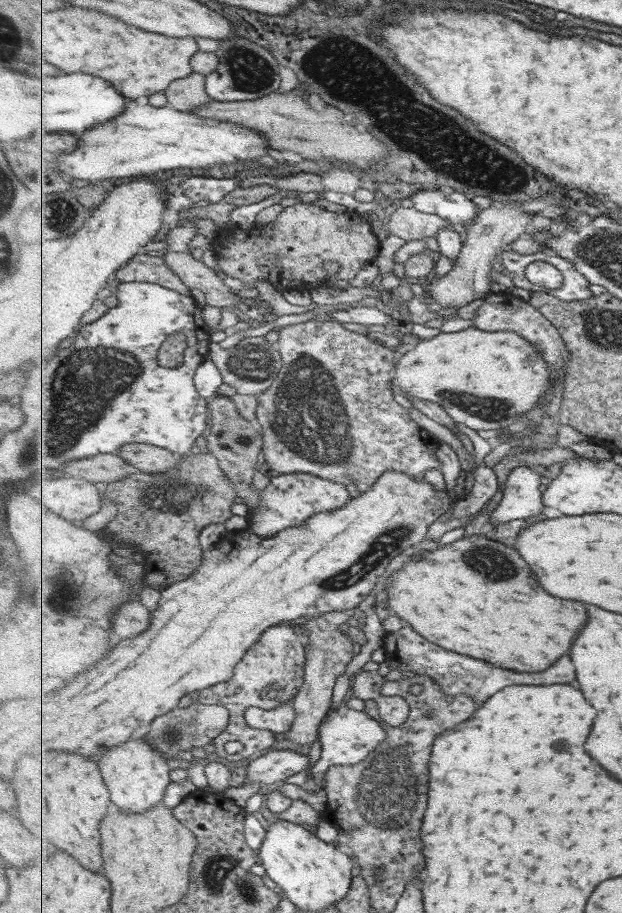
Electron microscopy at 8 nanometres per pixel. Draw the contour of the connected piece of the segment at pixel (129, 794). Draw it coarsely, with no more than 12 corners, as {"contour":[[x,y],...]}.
{"contour":[[127,742],[101,760],[121,812],[143,814],[165,798],[163,752]]}

